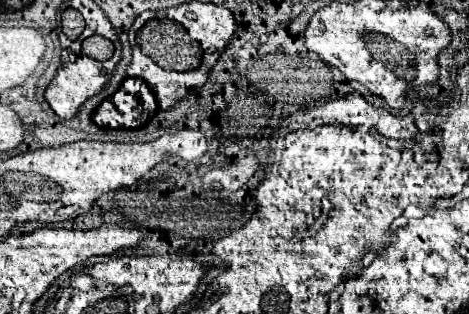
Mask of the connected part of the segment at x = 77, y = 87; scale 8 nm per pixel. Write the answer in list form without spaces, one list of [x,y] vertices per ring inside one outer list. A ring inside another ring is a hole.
[[[62,54],[62,62],[64,62],[64,66],[58,70],[56,78],[52,80],[52,84],[46,90],[46,100],[48,100],[48,104],[52,106],[52,110],[60,118],[68,118],[70,120],[70,118],[74,118],[78,114],[80,106],[88,98],[96,96],[108,84],[116,62],[114,62],[114,58],[98,62],[98,60],[88,58],[86,54],[78,54],[78,58],[74,58],[74,54]]]

